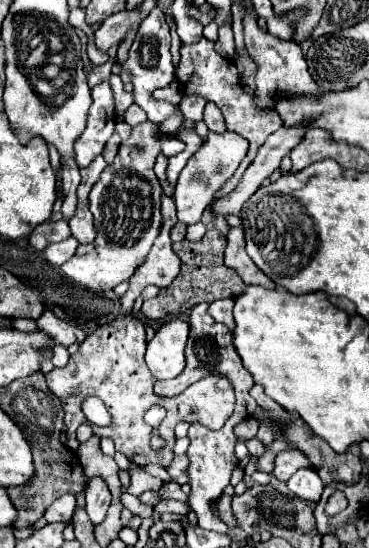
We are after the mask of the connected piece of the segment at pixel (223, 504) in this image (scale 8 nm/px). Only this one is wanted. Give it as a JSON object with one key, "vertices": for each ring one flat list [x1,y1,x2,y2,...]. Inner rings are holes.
{"vertices":[[223,494,216,503,216,509,218,509,218,515,222,515,222,521,230,527,236,527,236,517,232,515,231,507,232,497]]}

